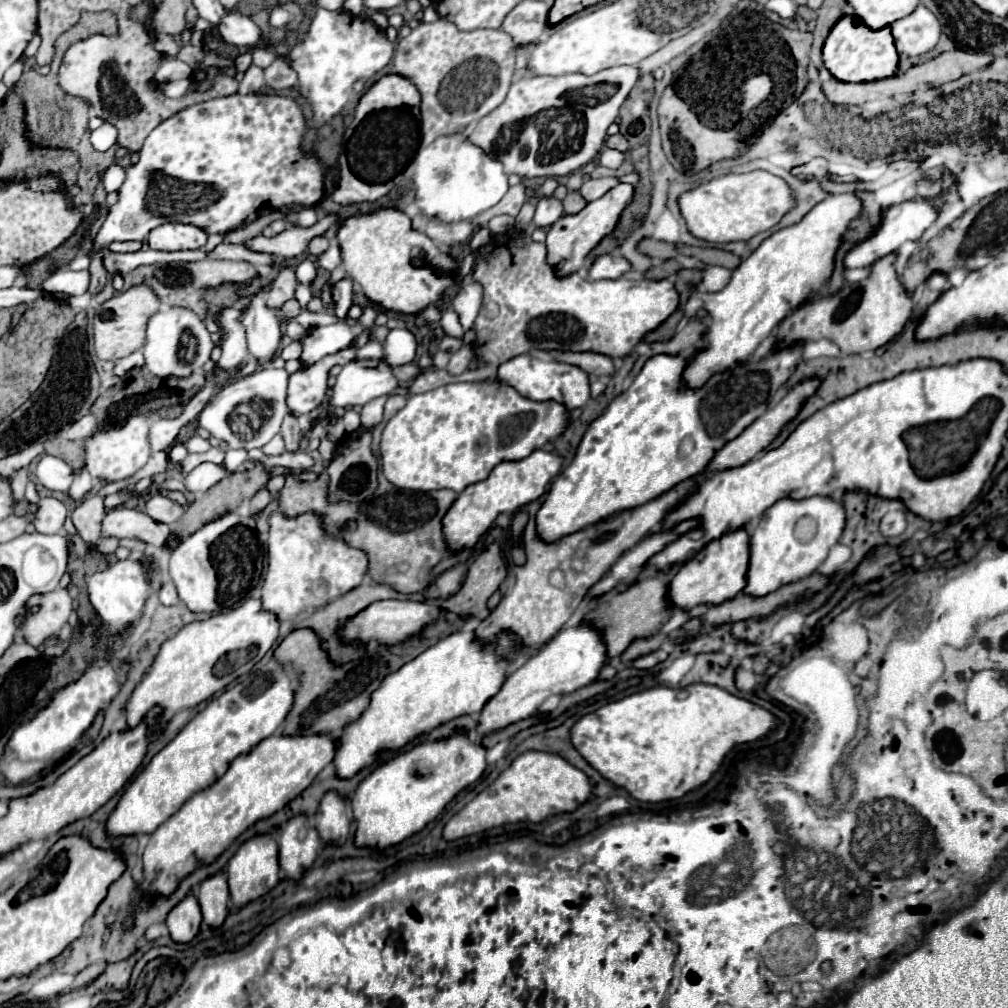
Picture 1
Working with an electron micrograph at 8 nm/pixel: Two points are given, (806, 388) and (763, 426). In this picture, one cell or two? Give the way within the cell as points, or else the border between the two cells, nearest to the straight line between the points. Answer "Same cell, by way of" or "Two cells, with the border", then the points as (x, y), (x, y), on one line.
Same cell, by way of (783, 414)

